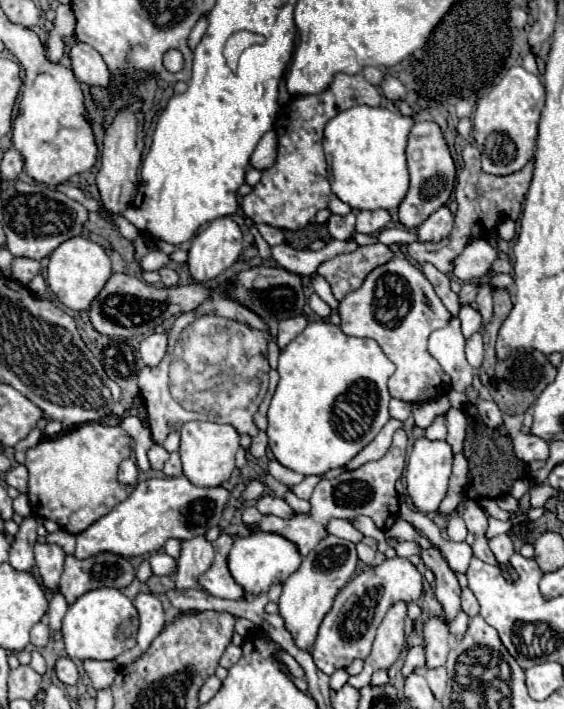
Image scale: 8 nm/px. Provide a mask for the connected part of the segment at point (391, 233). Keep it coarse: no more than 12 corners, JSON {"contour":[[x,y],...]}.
{"contour":[[402,226],[384,228],[378,240],[390,244],[412,244],[416,230]]}

